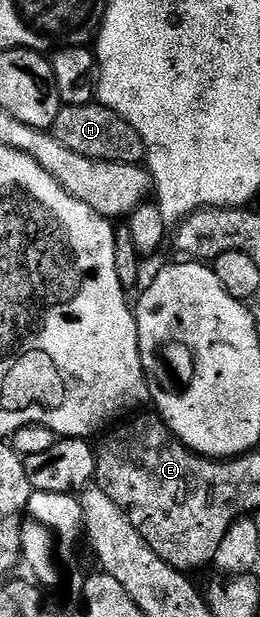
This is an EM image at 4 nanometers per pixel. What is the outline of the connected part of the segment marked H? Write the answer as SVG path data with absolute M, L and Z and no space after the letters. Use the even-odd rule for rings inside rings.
M91 102L84 106L64 106L56 118L52 135L68 150L76 150L84 158L142 164L146 158L146 147L136 130L120 114L108 110L103 104Z

